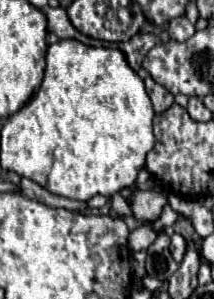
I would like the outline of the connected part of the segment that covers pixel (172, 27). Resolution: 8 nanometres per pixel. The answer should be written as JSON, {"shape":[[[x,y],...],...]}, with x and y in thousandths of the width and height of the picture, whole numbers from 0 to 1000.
{"shape":[[[836,54],[790,74],[790,114],[799,114],[799,127],[864,140],[874,127],[893,127],[911,114],[911,87],[864,54]]]}

